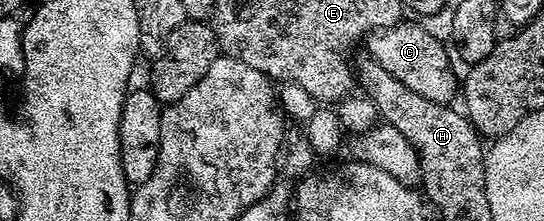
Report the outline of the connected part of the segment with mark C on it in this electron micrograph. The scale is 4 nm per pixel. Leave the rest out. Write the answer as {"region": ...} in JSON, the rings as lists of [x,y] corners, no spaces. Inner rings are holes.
{"region":[[[408,22],[396,24],[394,28],[376,33],[368,44],[368,51],[379,62],[379,66],[383,66],[387,74],[399,78],[403,86],[415,90],[415,94],[423,94],[423,98],[436,104],[449,104],[456,92],[458,95],[459,76],[453,73],[453,64],[449,61],[444,46],[423,25]]]}

